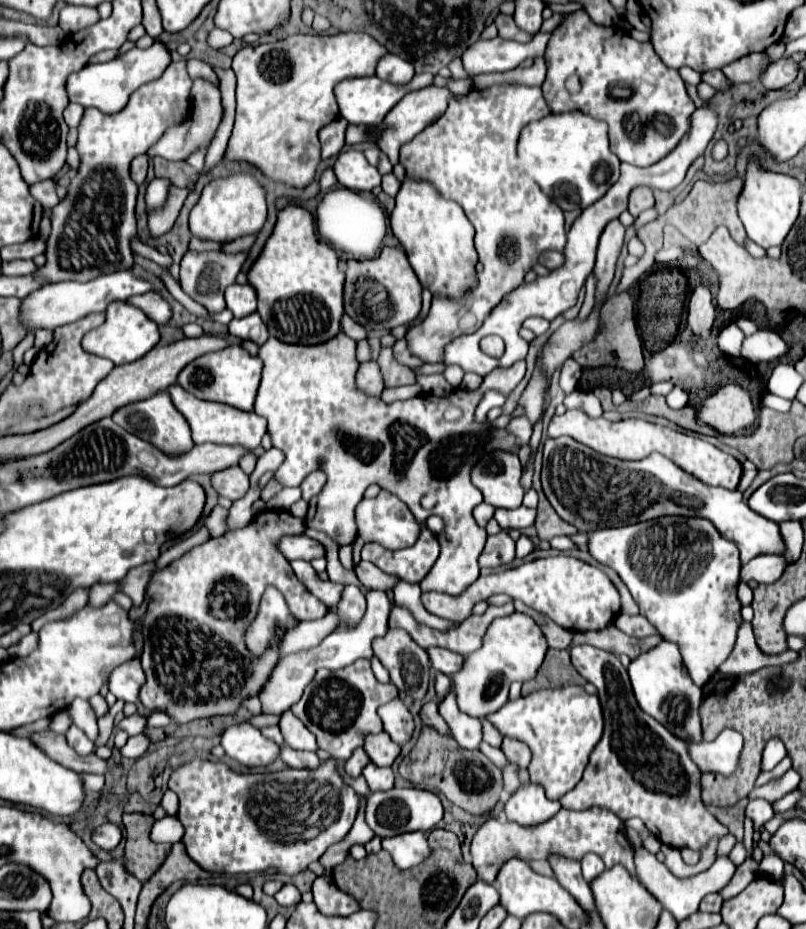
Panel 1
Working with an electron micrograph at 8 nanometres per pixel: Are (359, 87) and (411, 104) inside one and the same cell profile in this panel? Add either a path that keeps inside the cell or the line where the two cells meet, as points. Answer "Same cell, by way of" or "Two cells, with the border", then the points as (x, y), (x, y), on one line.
Two cells, with the border (375, 128), (380, 123), (383, 123), (385, 116), (387, 116), (387, 114), (403, 99), (403, 96), (405, 96), (405, 94), (433, 85)

